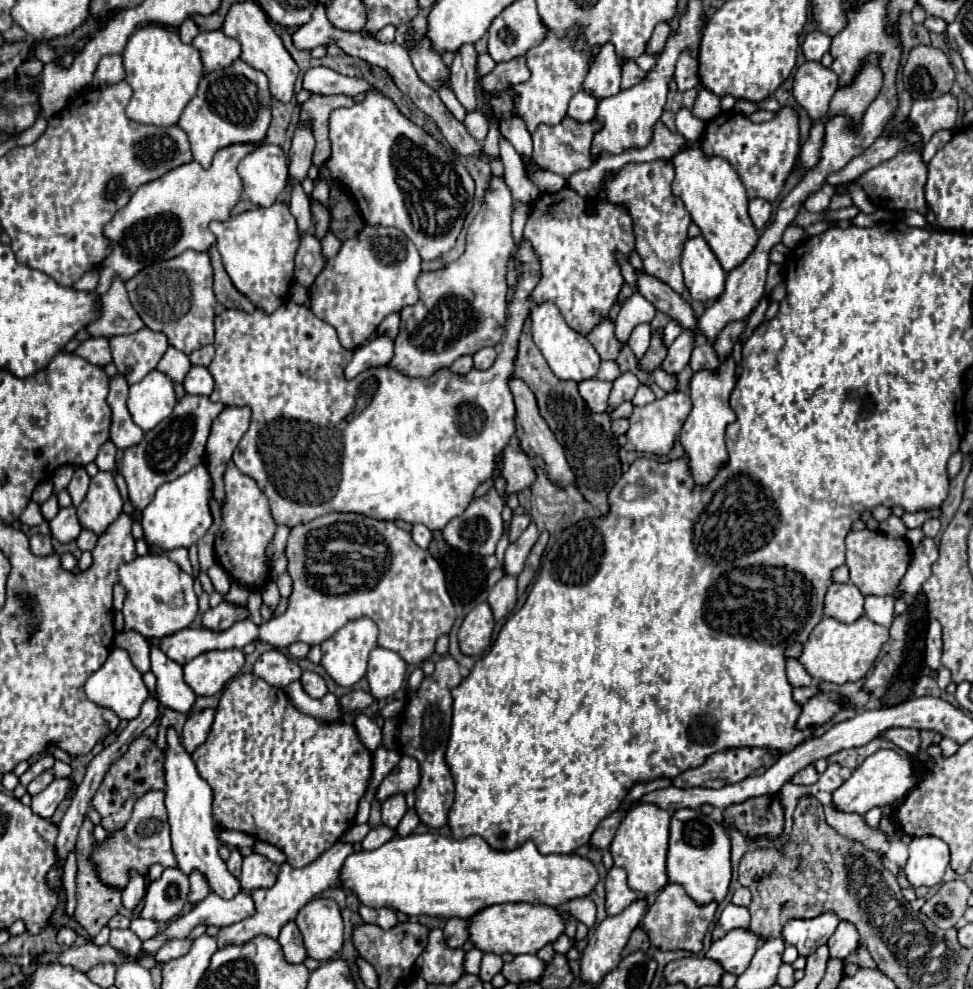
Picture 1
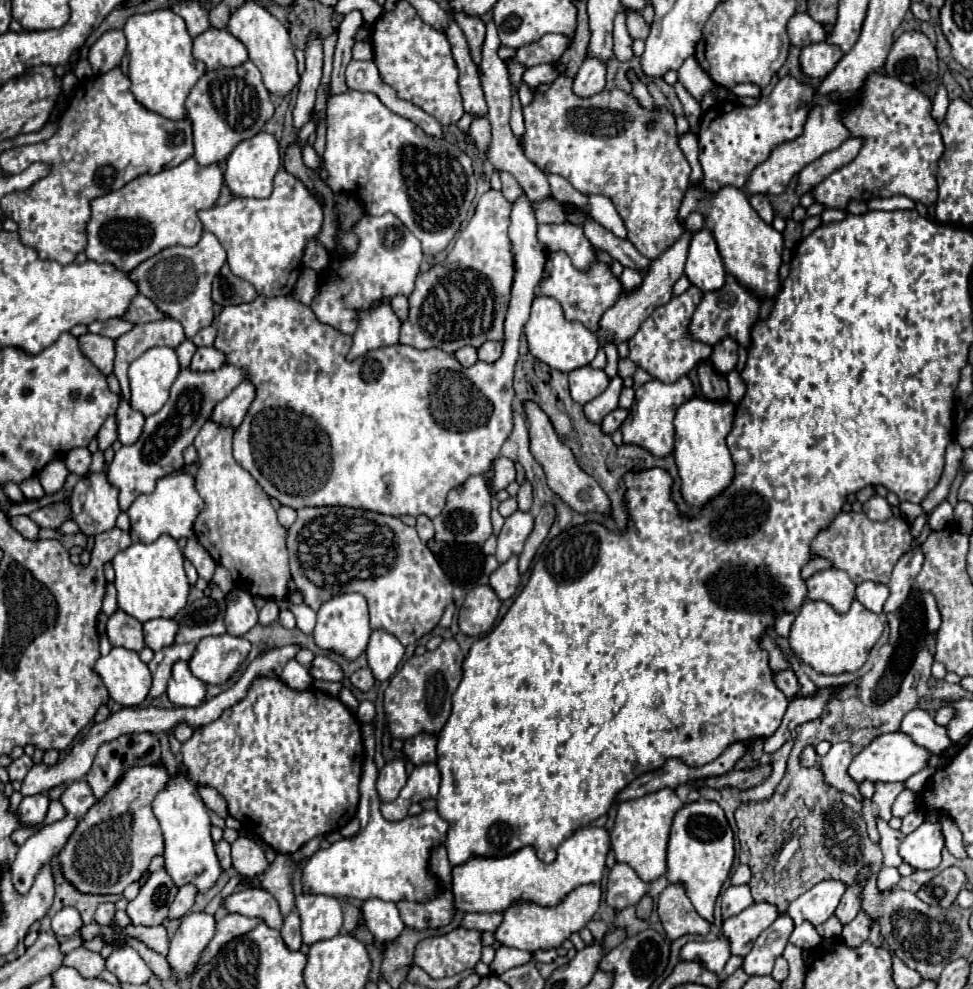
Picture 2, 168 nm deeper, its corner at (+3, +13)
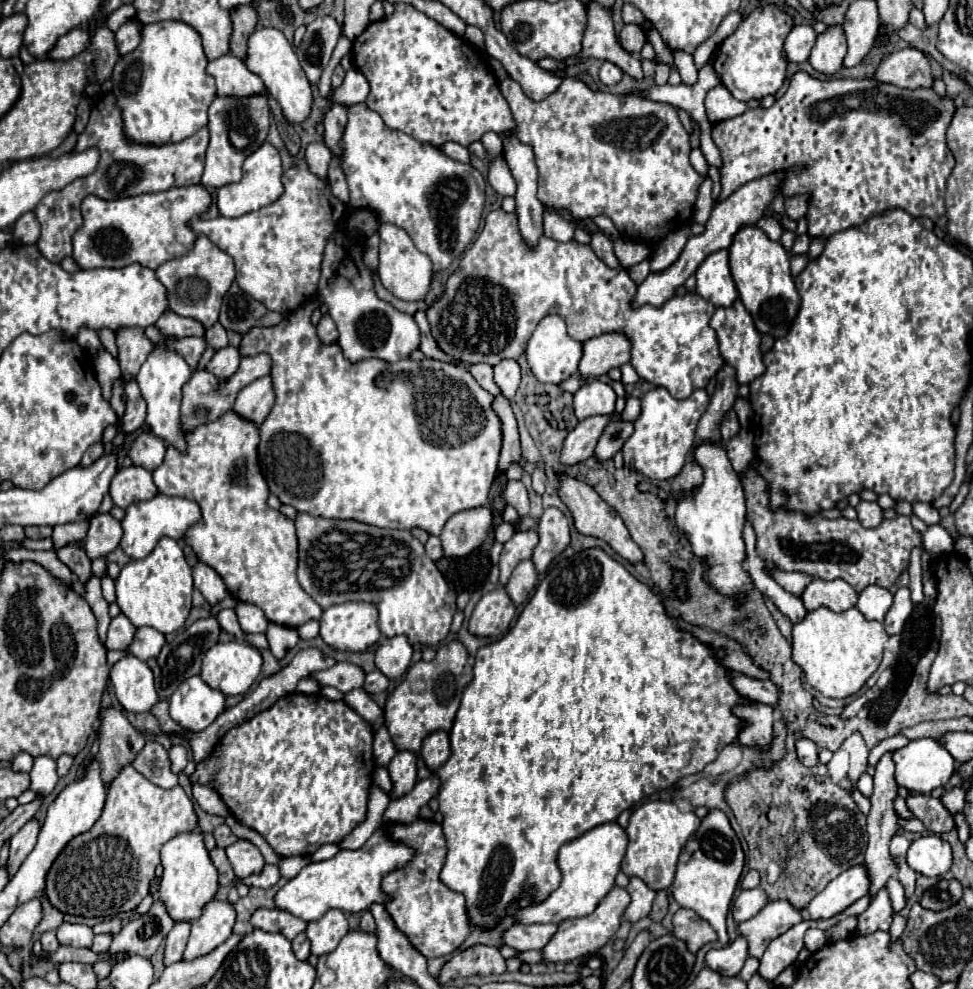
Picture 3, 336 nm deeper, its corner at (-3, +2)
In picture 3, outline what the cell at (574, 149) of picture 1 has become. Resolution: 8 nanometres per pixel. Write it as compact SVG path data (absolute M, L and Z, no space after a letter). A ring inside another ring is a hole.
M512 78L502 80L500 90L518 124L518 138L534 148L538 166L538 200L544 206L566 210L578 220L608 216L622 238L636 242L660 240L668 232L688 224L704 178L694 172L690 164L690 136L674 106L640 96L592 92L576 78L564 78L562 86L542 102L530 100Z

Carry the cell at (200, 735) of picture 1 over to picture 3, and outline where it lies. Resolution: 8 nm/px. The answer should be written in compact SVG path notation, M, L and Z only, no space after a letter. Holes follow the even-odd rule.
M172 746L170 748L170 770L174 774L180 774L188 764L188 758L186 758L186 748L184 746Z

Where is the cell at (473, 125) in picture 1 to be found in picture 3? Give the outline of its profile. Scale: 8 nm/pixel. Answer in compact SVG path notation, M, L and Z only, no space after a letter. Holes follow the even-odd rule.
M496 158L490 162L488 182L502 196L514 196L516 194L516 182L514 182L514 176L512 176L504 158Z

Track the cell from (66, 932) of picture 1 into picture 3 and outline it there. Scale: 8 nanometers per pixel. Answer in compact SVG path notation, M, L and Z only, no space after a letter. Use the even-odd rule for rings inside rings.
M64 922L64 924L56 930L56 938L58 938L60 944L66 944L66 946L90 948L90 946L92 946L94 932L92 932L92 928L86 926L86 924L68 924L68 922Z

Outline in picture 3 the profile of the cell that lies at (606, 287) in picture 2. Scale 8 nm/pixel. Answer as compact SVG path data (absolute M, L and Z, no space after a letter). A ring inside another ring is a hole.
M502 208L486 216L484 230L464 252L461 261L458 270L448 278L444 296L430 306L426 316L438 346L448 356L464 362L466 366L478 362L496 366L504 358L518 358L524 352L536 324L548 314L562 316L568 324L568 334L578 342L586 342L588 338L600 334L610 334L610 328L612 332L624 334L632 344L630 364L634 366L638 376L656 386L664 386L678 400L688 398L698 388L706 388L708 380L724 364L718 352L716 332L708 324L716 310L710 302L702 300L698 294L686 294L670 298L660 308L650 304L634 308L632 302L636 296L636 282L628 276L626 270L606 266L590 246L578 244L576 240L556 242L542 236L542 240L538 240L534 248L526 248L526 242L518 232L516 214L508 214Z

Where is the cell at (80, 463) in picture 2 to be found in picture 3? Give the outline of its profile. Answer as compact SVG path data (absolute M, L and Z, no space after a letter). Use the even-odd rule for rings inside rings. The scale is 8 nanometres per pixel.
M102 440L98 442L98 444L92 444L86 452L84 452L84 458L82 458L82 466L90 466L94 460L98 460L100 456L104 454L104 444L102 444Z

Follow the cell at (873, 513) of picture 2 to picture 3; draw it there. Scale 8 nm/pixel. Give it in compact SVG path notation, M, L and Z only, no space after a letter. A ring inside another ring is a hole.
M860 502L856 506L856 514L858 514L858 520L864 528L874 528L882 522L882 508L876 504L876 502Z

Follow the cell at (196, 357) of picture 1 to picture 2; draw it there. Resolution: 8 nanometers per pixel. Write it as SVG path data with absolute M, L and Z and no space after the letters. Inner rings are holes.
M210 325L210 327L202 329L202 331L198 331L198 333L192 337L192 343L194 343L196 347L210 347L210 345L214 343L214 337L216 337L216 327Z

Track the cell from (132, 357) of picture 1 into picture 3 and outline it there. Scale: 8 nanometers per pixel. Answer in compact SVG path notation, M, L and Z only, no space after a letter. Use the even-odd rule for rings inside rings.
M188 336L188 338L180 338L180 340L166 340L166 342L160 342L158 346L170 346L174 350L178 350L182 354L182 358L188 362L188 366L192 370L196 370L198 366L198 360L206 348L206 342L202 338L196 338L196 336Z

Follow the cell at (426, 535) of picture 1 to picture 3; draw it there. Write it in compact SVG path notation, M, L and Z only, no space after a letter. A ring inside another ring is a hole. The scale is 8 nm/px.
M430 536L428 542L426 542L426 554L438 562L442 558L442 546L440 546L440 538L438 536Z

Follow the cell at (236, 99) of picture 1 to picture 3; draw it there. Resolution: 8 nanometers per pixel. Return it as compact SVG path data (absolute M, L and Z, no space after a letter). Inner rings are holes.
M264 94L250 98L216 98L208 110L208 128L210 128L210 146L206 152L206 168L202 174L204 186L224 186L238 182L242 178L242 162L246 156L256 152L268 136L268 100Z

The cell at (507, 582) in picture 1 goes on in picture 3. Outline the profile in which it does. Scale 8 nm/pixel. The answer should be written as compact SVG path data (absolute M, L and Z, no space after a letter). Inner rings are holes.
M522 560L514 568L514 572L510 576L510 582L506 586L506 592L510 594L510 598L516 606L520 606L530 596L532 588L536 586L536 580L538 580L538 572L536 572L532 560Z

